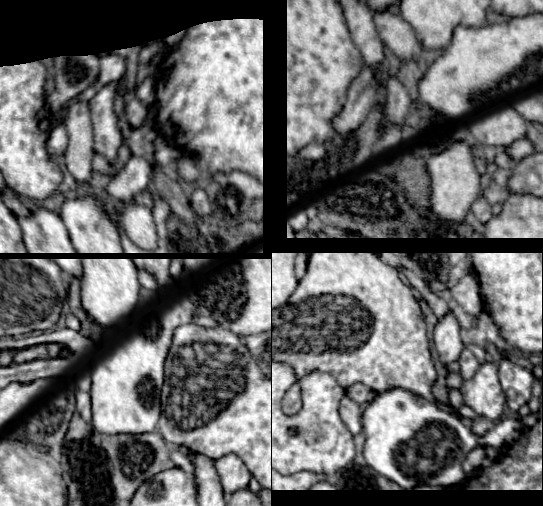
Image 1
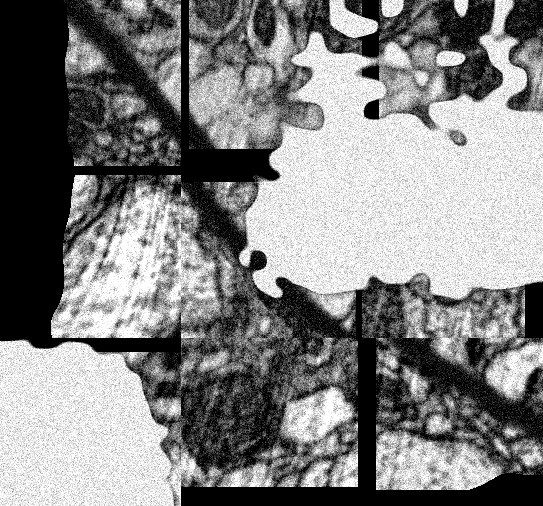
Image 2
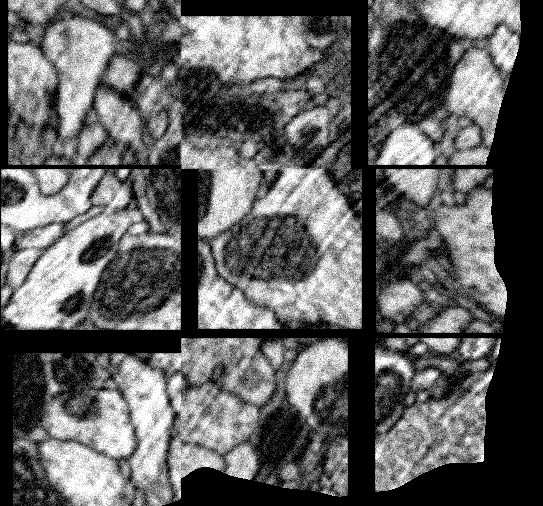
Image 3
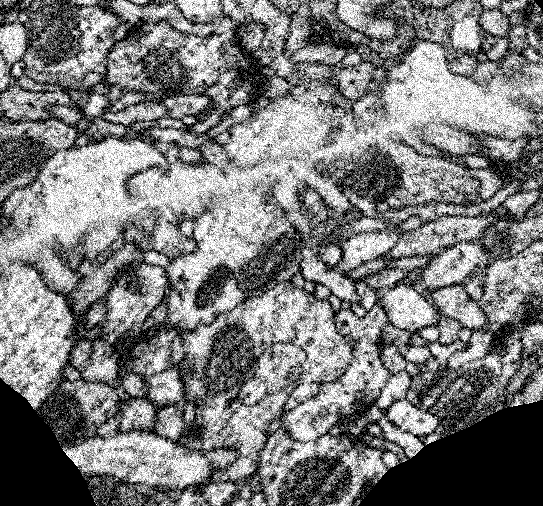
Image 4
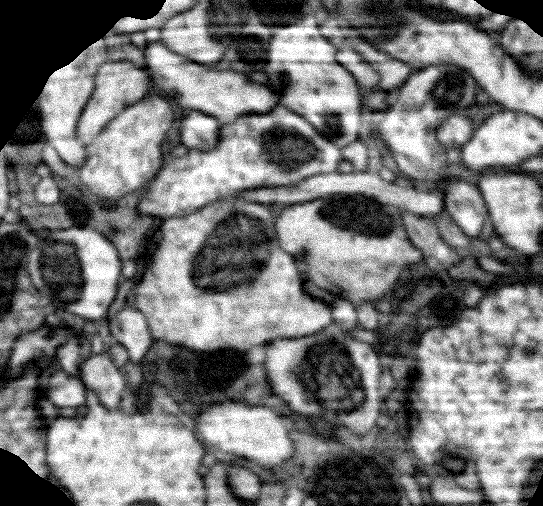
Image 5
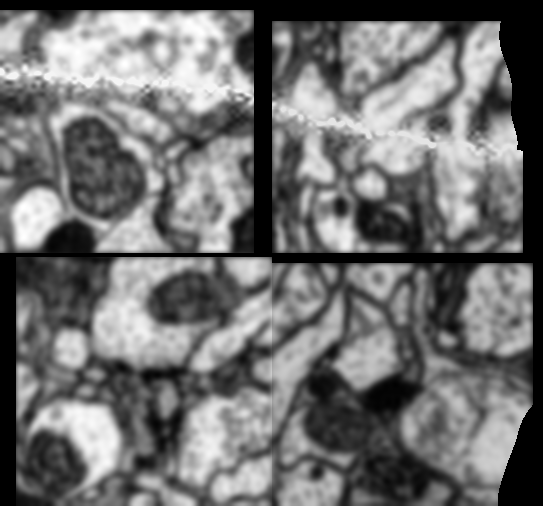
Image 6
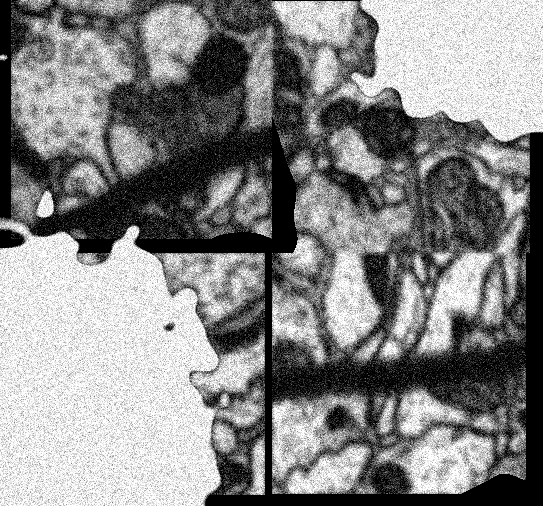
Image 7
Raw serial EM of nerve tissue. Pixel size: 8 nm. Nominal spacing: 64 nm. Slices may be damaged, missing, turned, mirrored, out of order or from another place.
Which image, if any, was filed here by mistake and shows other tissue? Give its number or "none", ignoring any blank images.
4

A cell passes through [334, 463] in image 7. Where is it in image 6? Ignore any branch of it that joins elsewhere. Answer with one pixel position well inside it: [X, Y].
[254, 476]

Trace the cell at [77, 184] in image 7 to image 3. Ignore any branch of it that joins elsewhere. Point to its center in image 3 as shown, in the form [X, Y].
[477, 343]

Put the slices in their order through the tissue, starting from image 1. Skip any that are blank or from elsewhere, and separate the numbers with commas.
1, 2, 3, 5, 6, 7

